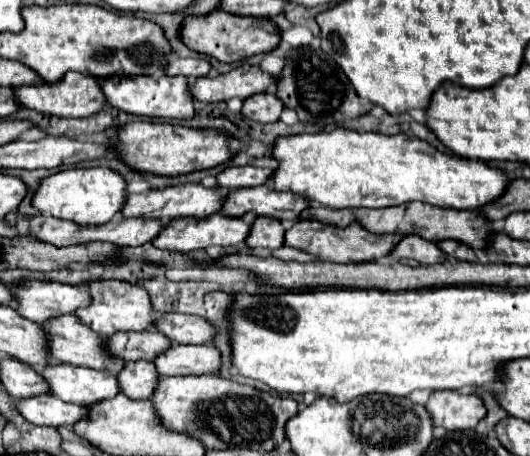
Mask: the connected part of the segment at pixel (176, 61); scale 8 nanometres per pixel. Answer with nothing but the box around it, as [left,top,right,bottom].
[167,53,211,79]

